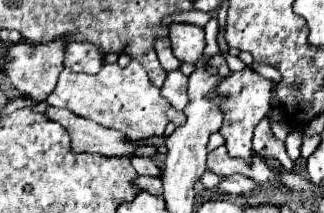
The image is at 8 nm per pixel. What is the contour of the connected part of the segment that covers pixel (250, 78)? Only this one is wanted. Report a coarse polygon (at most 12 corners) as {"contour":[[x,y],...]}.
{"contour":[[253,69],[219,85],[229,157],[251,161],[253,129],[271,109],[271,81]]}

